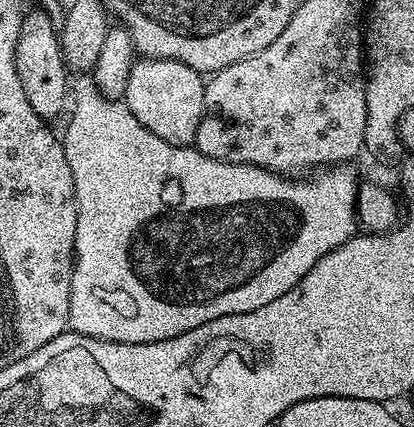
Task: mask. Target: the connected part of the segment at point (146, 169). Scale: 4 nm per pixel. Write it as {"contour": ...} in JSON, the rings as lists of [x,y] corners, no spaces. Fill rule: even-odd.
{"contour":[[[92,80],[80,82],[77,86],[75,83],[74,90],[80,95],[76,98],[72,119],[69,120],[64,134],[62,133],[62,141],[66,152],[66,164],[70,164],[70,172],[74,176],[78,212],[76,253],[72,267],[68,313],[68,325],[75,333],[122,344],[142,344],[182,336],[182,332],[190,332],[210,320],[218,320],[218,316],[254,312],[254,308],[262,308],[262,304],[270,304],[270,300],[286,296],[286,292],[290,292],[290,288],[294,288],[294,284],[298,284],[298,280],[302,280],[302,276],[306,276],[306,272],[310,272],[310,268],[314,268],[314,264],[322,260],[322,256],[326,256],[357,233],[358,181],[356,182],[356,174],[351,170],[351,165],[337,164],[317,169],[311,176],[292,177],[276,174],[273,170],[263,170],[257,166],[219,162],[197,150],[195,145],[175,146],[166,144],[166,140],[158,140],[154,132],[138,124],[138,120],[123,101],[105,98]]]}

